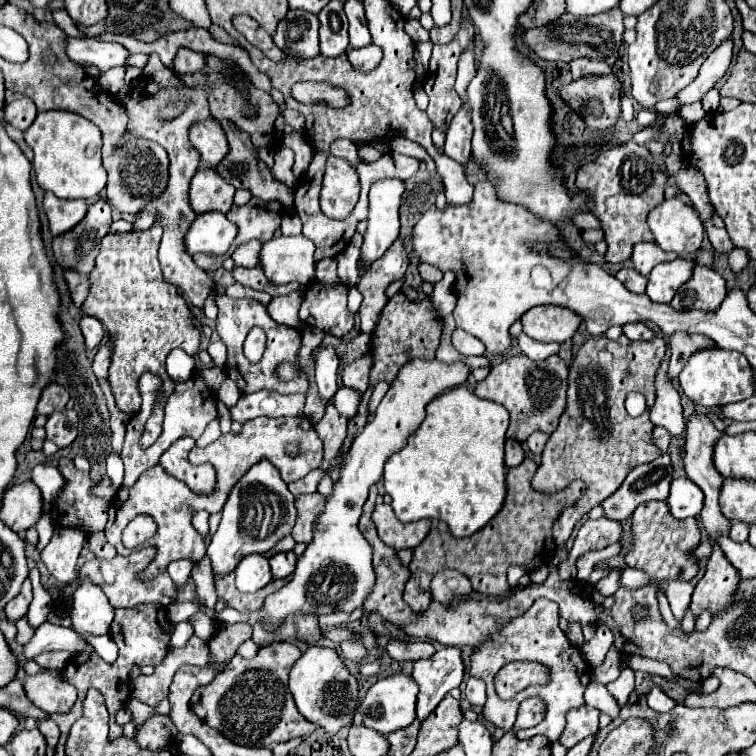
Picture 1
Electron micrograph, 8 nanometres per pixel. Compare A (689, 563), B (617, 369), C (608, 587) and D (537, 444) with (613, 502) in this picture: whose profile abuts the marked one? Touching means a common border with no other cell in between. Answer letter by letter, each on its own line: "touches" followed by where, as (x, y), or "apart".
A: touches (645, 502)
B: touches (628, 474)
C: apart
D: apart

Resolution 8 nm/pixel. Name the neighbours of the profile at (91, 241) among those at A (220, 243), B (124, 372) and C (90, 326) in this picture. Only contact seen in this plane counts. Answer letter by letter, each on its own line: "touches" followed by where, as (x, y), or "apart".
A: apart
B: touches (97, 253)
C: apart

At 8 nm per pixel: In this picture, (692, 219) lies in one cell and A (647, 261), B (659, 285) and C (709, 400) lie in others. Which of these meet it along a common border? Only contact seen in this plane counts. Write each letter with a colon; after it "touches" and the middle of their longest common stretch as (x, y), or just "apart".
A: touches (664, 249)
B: touches (684, 257)
C: apart

